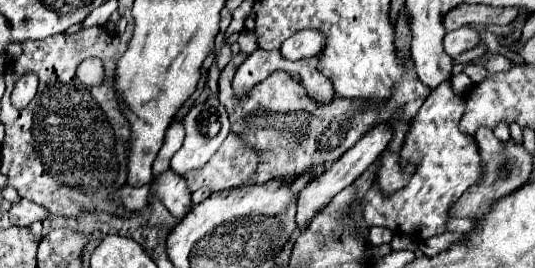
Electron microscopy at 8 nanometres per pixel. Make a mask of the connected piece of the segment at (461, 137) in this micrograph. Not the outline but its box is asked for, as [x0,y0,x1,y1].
[363,81,481,239]

